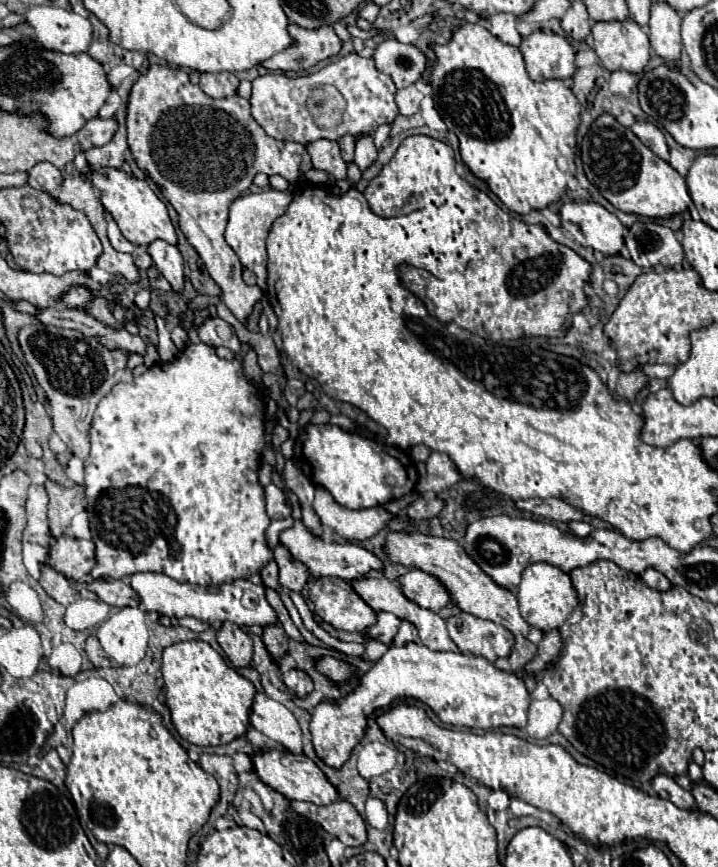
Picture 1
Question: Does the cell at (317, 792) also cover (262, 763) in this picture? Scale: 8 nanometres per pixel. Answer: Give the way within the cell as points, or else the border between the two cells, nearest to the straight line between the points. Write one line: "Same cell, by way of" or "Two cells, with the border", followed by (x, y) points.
Same cell, by way of (317, 790), (288, 774), (263, 772)

